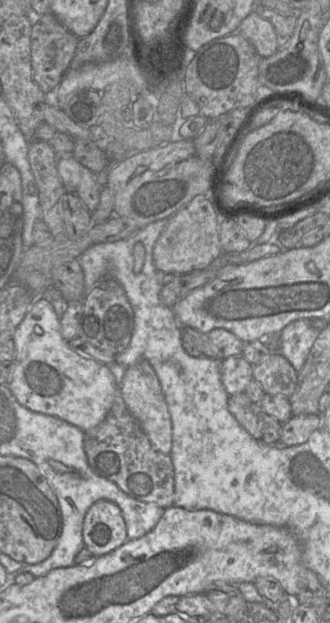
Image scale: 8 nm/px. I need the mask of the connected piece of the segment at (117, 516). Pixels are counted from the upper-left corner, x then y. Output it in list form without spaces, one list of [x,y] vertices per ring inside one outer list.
[[[96,501],[87,511],[83,522],[83,542],[95,556],[106,555],[127,540],[127,527],[117,504]]]

